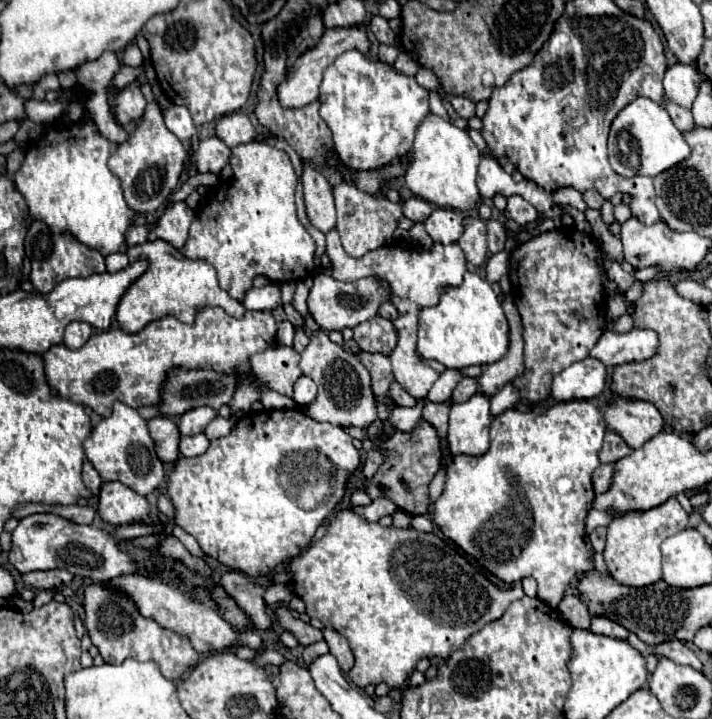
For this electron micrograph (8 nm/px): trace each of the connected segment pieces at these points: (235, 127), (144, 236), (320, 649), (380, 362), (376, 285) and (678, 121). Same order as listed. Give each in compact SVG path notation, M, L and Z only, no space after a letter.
M230 114L218 120L216 136L226 142L226 146L234 148L238 144L252 142L256 138L256 128L252 126L250 118L244 114Z
M132 226L128 236L126 236L126 242L128 246L136 246L136 244L144 244L148 240L148 228L146 226Z
M323 639L322 641L316 642L310 646L306 646L303 651L303 659L306 665L310 664L314 658L326 654L329 652L328 645Z
M356 352L356 358L368 368L370 376L372 376L372 390L374 390L374 400L384 400L386 404L394 406L394 402L390 400L388 396L388 390L390 390L390 384L394 382L394 374L392 374L392 368L390 368L390 356L386 354L370 354L370 352Z
M316 274L314 286L308 296L308 310L314 316L316 324L330 332L330 330L342 330L342 328L354 328L360 322L366 322L374 316L378 316L380 304L392 300L392 290L384 278L360 278L356 282L340 282L326 274Z
M670 100L664 102L664 108L666 108L666 112L670 114L670 118L672 118L672 122L674 122L674 126L676 126L678 130L684 132L684 130L694 128L694 120L692 120L692 112L690 112L690 110L680 108L678 104L674 104L674 102L670 102Z

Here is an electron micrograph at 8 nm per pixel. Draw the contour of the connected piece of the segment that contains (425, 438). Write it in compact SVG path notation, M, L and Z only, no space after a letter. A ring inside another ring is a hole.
M418 422L418 426L412 432L394 432L382 442L382 450L386 450L384 464L376 470L372 476L366 492L374 498L390 498L396 502L400 510L416 514L426 514L430 506L428 498L428 484L434 478L434 474L440 468L440 440L436 430L428 422Z

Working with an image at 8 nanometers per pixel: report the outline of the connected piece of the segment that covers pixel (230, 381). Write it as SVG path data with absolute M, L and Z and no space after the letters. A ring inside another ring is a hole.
M210 370L174 372L170 384L162 388L162 404L158 404L158 408L170 418L178 418L198 406L212 406L218 410L222 404L230 402L234 388L234 374L218 374Z

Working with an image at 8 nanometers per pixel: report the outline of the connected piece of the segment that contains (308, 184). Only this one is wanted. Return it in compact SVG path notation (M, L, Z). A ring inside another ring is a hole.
M312 166L304 168L302 174L304 184L304 202L308 220L314 228L318 228L322 234L328 234L336 226L336 208L332 198L332 186L328 180L316 172Z

